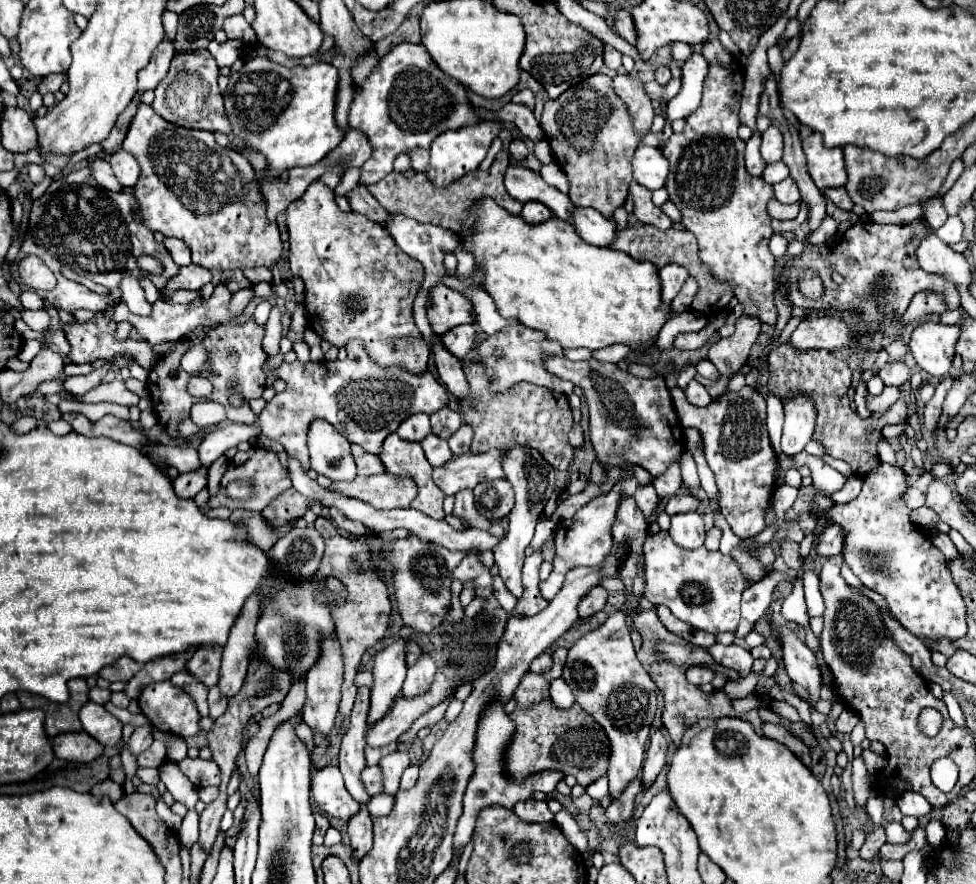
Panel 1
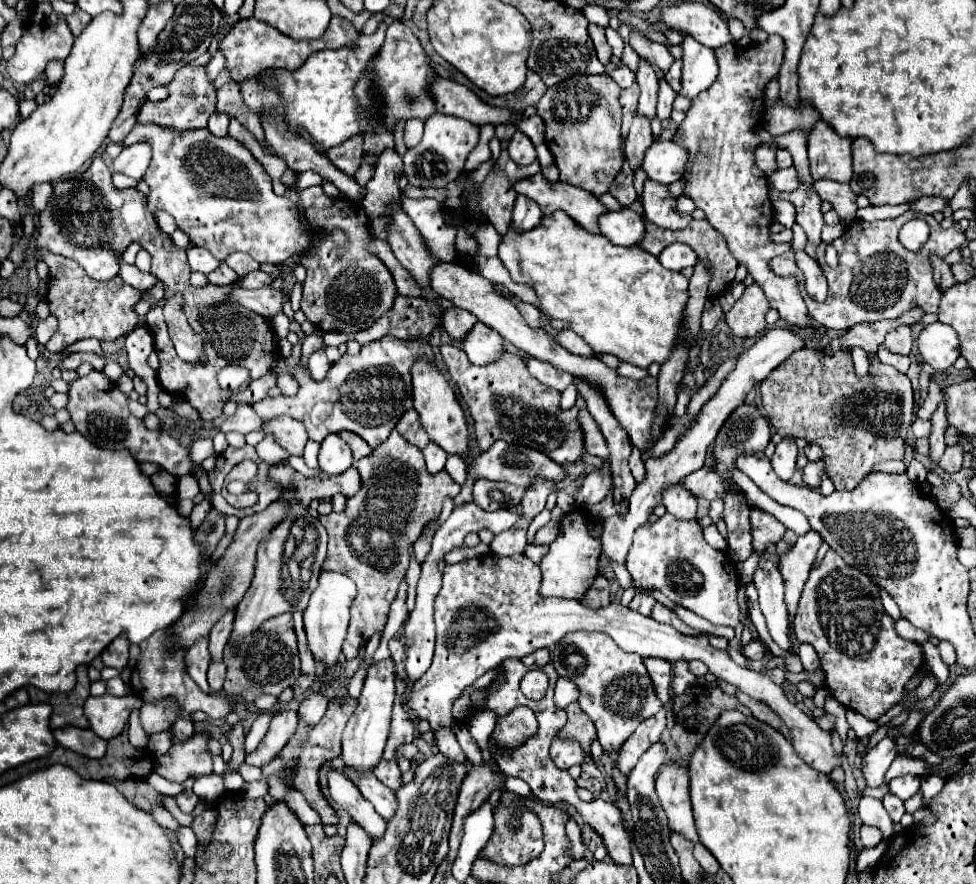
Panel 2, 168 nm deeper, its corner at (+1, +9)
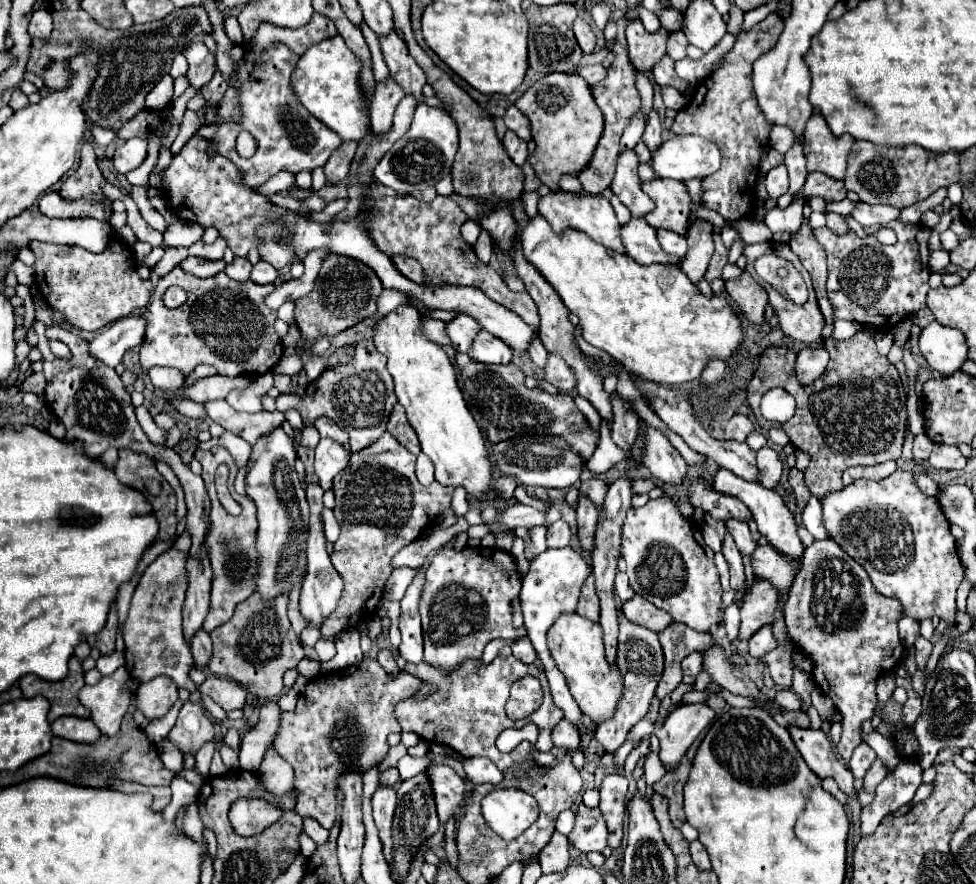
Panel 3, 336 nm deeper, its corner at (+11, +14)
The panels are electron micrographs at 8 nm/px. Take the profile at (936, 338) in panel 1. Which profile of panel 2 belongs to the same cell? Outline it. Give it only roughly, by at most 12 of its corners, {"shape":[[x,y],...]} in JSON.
{"shape":[[940,321],[920,331],[924,363],[946,371],[960,355],[956,331]]}

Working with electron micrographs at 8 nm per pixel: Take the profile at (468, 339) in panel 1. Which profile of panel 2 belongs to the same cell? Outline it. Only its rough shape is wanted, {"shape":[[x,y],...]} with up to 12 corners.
{"shape":[[480,321],[460,347],[476,365],[500,357],[502,337]]}

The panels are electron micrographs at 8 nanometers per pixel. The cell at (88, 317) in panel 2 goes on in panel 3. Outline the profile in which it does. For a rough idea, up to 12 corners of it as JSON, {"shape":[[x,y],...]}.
{"shape":[[116,232],[102,254],[30,242],[34,284],[96,332],[150,302]]}

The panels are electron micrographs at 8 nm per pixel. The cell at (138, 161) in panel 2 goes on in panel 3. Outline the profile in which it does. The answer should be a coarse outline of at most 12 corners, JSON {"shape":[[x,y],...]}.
{"shape":[[146,140],[118,144],[112,164],[118,172],[138,168],[146,160]]}

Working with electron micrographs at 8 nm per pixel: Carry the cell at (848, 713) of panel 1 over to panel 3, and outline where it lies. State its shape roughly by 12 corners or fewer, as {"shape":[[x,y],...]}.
{"shape":[[802,710],[774,712],[780,726],[810,728],[810,718]]}

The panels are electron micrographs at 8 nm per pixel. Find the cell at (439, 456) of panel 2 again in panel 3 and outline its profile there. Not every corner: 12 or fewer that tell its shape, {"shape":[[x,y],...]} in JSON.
{"shape":[[418,454],[416,476],[422,486],[434,482],[434,464]]}

